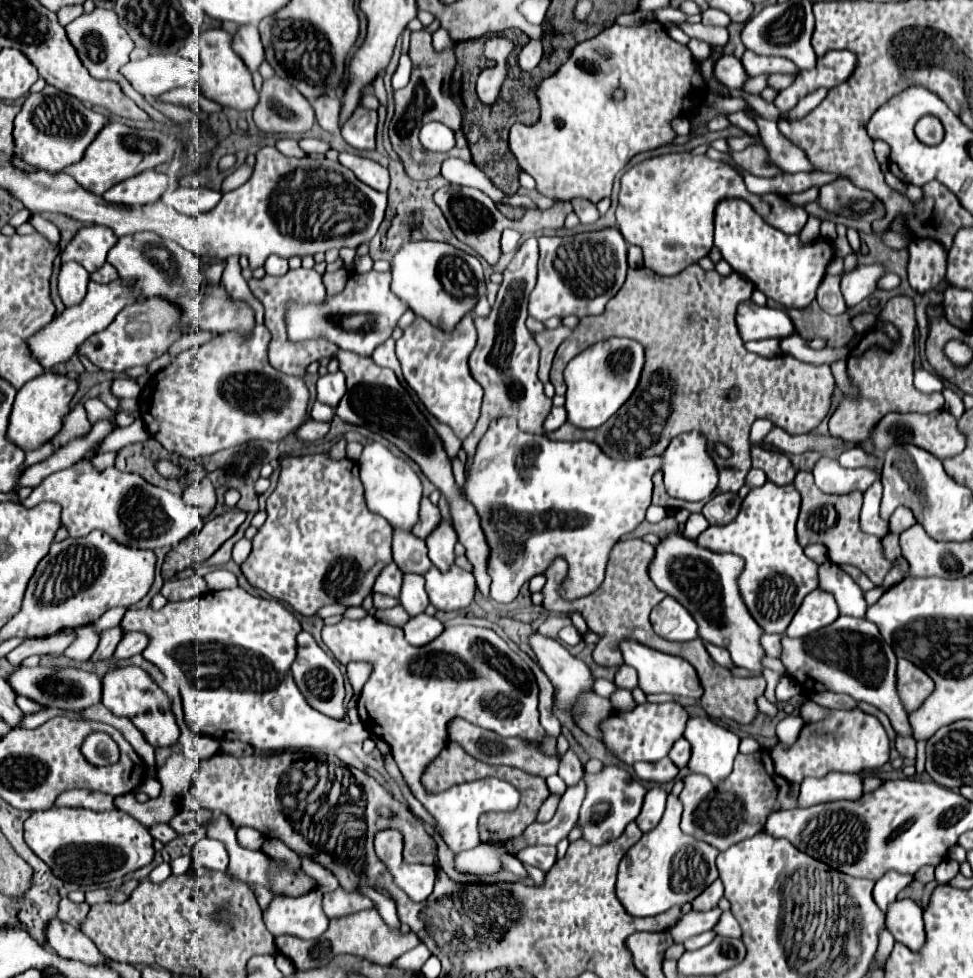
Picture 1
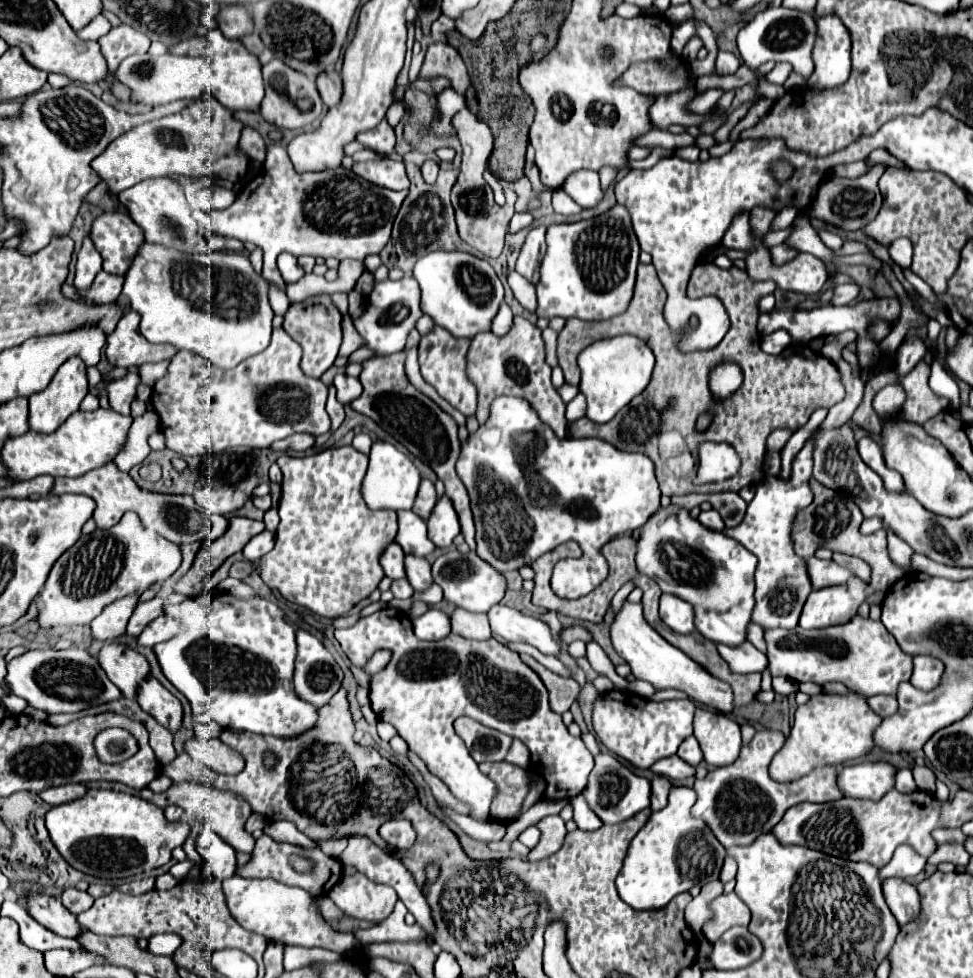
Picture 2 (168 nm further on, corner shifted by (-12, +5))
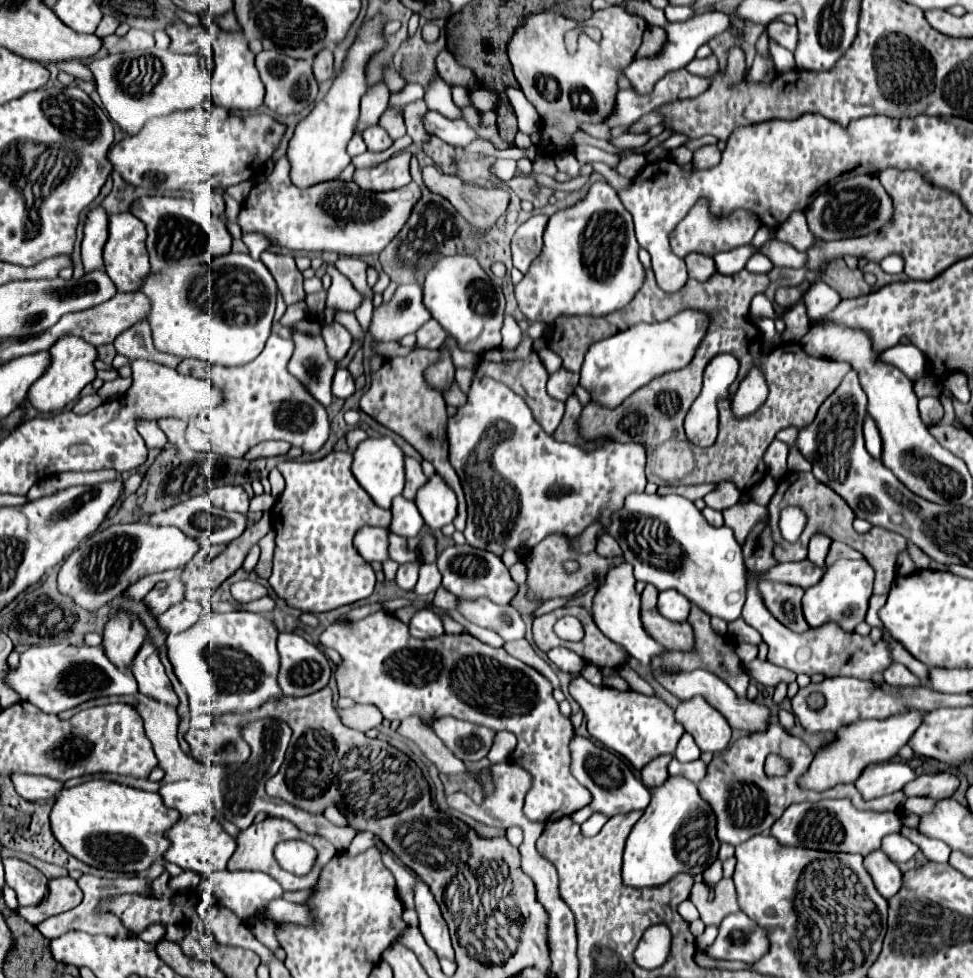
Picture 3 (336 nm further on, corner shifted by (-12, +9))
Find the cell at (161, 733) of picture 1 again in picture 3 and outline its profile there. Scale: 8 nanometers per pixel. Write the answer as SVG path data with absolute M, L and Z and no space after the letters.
M145 640L137 656L133 658L133 672L139 684L139 690L145 696L153 696L155 700L161 700L165 704L177 706L177 694L171 686L171 680L165 674L165 666L161 664L157 646L151 640Z

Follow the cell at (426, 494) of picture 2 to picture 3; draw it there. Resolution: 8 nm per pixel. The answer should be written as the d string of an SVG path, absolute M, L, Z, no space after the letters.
M405 456L405 490L403 496L407 500L415 500L415 492L417 488L421 488L421 484L425 484L425 474L421 470L421 464L409 456Z

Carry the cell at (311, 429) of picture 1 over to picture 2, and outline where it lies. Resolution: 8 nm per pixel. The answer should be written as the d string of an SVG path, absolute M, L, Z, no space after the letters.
M297 432L297 434L291 434L289 438L281 440L281 442L275 442L271 448L277 448L277 450L297 450L297 452L303 452L307 448L311 448L315 444L315 436L309 434L309 432Z

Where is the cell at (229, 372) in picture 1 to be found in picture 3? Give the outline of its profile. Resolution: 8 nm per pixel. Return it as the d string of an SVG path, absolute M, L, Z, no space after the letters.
M271 332L263 352L245 366L237 368L215 368L201 360L183 360L179 364L181 374L191 374L197 378L209 378L225 392L225 404L217 408L213 424L205 430L199 430L195 422L189 422L189 428L195 432L189 436L189 444L197 446L199 452L211 452L219 456L241 458L247 450L265 440L283 440L291 446L303 448L305 454L315 454L323 448L329 436L329 420L325 408L297 384L287 372L289 356L293 354L291 338L283 340L277 332Z

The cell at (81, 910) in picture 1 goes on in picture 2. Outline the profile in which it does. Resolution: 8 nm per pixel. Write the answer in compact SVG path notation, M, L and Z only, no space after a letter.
M67 888L63 892L63 898L65 898L65 908L75 914L85 912L93 906L93 898L87 892L79 892L77 888Z

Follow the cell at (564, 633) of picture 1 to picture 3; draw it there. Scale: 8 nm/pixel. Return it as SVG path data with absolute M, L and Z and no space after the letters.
M553 648L547 652L547 656L563 672L569 674L579 673L585 665L585 661L579 655L575 654L573 650L567 650L567 648Z

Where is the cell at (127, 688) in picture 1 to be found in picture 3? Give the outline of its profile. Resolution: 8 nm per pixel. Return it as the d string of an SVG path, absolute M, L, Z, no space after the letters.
M117 610L109 616L103 632L103 648L109 660L117 666L125 666L133 662L133 656L141 648L147 638L147 630L135 614L127 614L125 610Z

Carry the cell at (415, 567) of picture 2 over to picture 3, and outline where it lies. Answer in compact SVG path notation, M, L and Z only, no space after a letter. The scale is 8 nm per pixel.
M389 532L389 556L399 564L405 564L409 560L419 560L419 556L415 552L407 550L407 540L393 532Z

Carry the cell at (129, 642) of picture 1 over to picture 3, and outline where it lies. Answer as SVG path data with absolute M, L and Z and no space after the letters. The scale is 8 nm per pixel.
M183 600L181 604L175 604L167 612L163 612L157 620L165 632L179 634L189 626L193 626L199 620L199 614L201 614L201 604Z

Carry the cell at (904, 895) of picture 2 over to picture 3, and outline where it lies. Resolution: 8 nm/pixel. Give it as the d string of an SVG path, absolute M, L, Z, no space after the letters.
M873 850L863 858L863 864L867 868L867 872L871 874L877 892L887 898L899 892L901 888L901 870L885 856L883 850Z

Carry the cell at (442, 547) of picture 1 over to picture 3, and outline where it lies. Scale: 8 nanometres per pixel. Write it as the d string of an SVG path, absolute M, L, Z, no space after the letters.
M439 474L427 478L427 482L417 490L415 504L431 530L441 530L457 516L455 492Z

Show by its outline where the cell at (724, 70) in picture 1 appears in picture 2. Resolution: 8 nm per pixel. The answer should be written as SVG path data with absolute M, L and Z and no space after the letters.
M719 52L717 56L717 74L735 74L739 60L731 52Z

